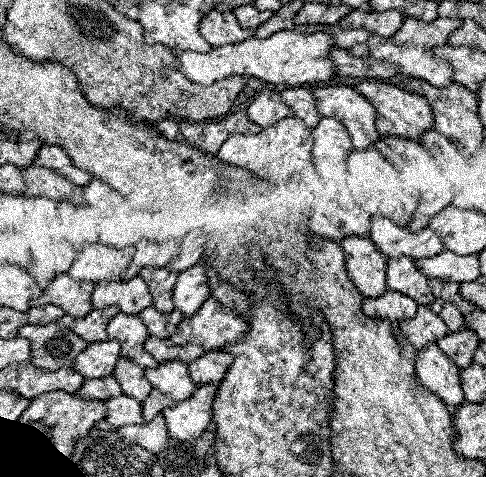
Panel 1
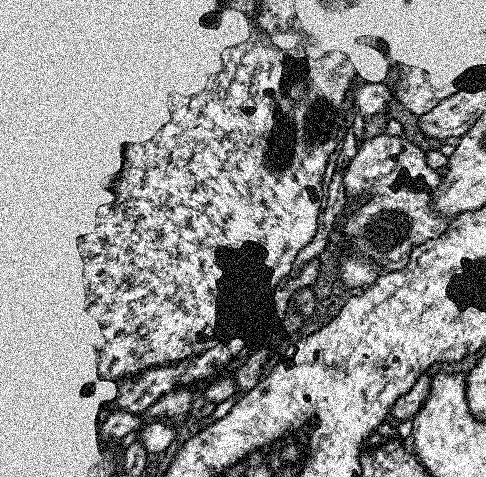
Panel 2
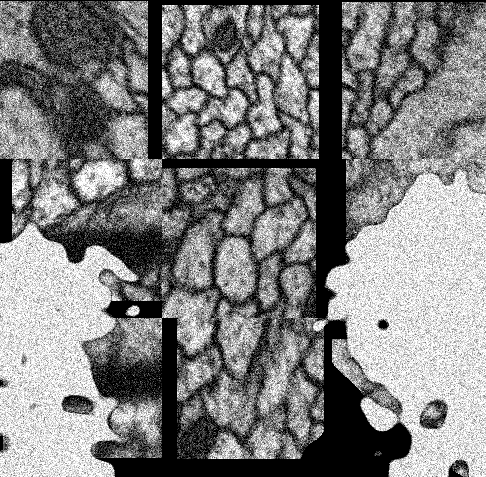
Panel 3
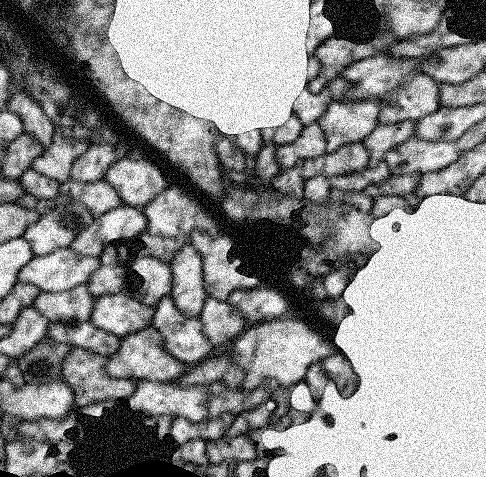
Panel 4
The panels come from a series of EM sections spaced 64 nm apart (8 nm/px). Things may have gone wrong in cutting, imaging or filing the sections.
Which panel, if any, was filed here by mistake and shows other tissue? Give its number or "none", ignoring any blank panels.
2

